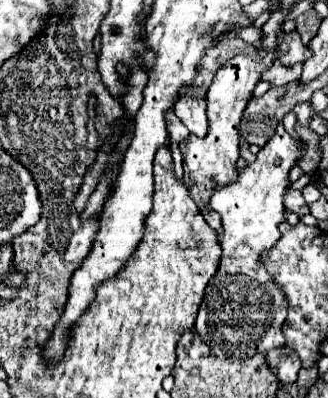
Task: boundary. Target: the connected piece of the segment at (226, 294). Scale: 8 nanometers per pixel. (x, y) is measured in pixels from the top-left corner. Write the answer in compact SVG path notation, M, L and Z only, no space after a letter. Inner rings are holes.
M282 122L276 134L256 154L256 160L240 170L232 184L216 184L210 208L222 218L224 234L220 236L222 262L214 280L206 286L194 330L206 340L218 358L246 358L254 352L268 352L286 344L282 324L288 314L284 290L260 264L260 252L268 250L280 238L278 226L286 222L284 194L290 188L290 170L304 156L306 148L300 138L292 138Z

